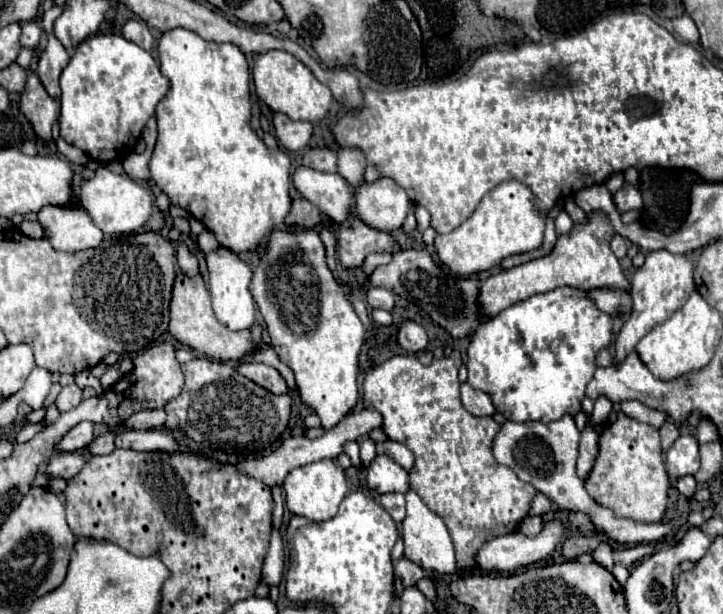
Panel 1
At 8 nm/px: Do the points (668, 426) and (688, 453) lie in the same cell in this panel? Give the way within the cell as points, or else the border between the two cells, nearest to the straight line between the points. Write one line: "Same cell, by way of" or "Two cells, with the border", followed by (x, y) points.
Two cells, with the border (664, 452), (668, 451), (672, 447), (672, 444), (674, 444), (674, 442), (681, 436), (681, 433), (683, 431)

